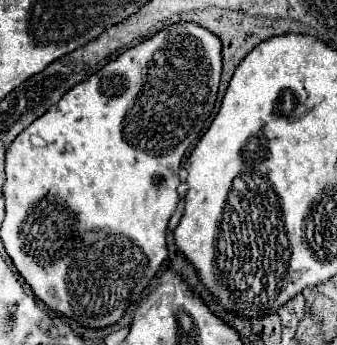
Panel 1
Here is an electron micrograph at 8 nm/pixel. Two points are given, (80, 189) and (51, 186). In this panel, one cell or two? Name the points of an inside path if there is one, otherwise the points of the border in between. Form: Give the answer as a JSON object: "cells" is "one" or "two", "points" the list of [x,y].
{"cells":"one","points":[[63,185]]}

